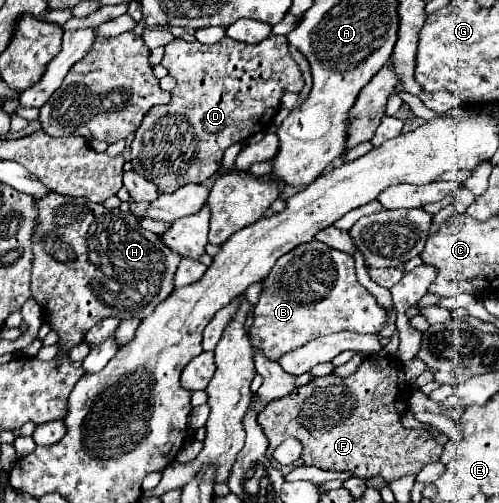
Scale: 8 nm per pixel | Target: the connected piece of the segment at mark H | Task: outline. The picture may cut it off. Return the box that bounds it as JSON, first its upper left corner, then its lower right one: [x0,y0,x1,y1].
[32,192,180,364]

